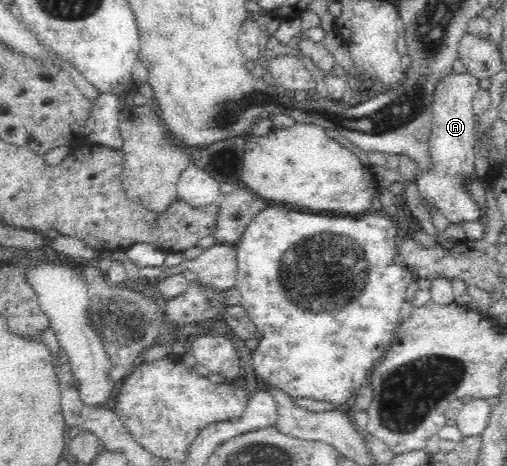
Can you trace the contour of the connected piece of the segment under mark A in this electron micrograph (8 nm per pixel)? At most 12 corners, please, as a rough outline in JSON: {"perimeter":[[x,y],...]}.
{"perimeter":[[442,76],[432,100],[423,199],[450,223],[479,221],[476,76]]}

